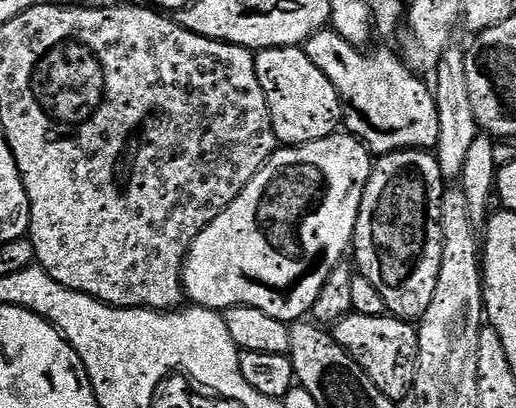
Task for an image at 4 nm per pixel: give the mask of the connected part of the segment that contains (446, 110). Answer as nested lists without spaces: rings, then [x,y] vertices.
[[[450,45],[447,53],[441,58],[435,71],[435,97],[439,108],[439,140],[435,147],[437,163],[441,177],[446,180],[460,179],[463,172],[463,160],[467,160],[467,151],[479,136],[479,127],[475,112],[471,112],[471,96],[467,96],[467,68],[465,67],[465,50]]]

